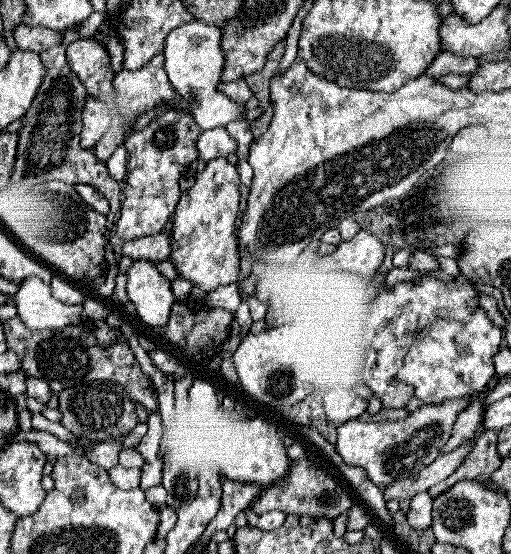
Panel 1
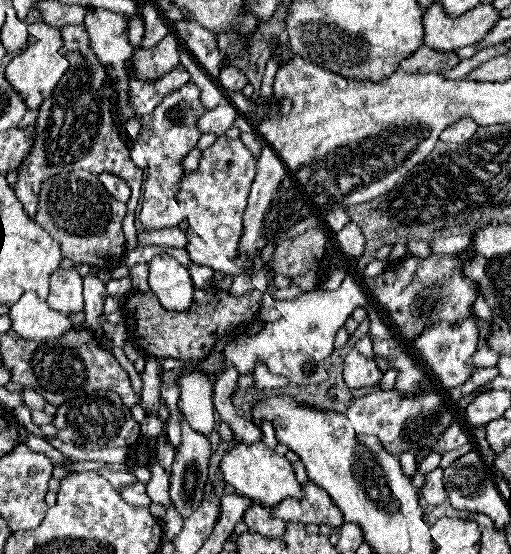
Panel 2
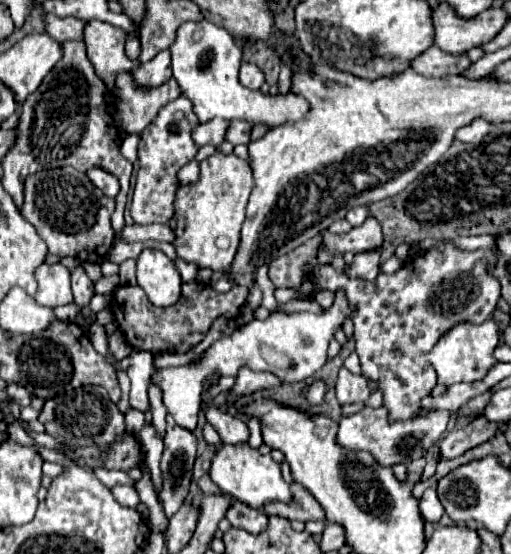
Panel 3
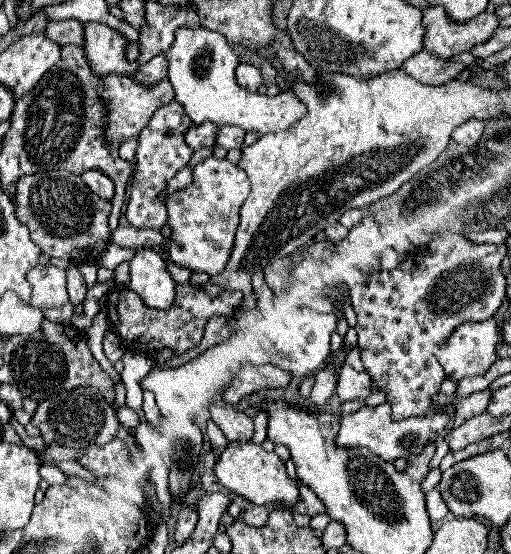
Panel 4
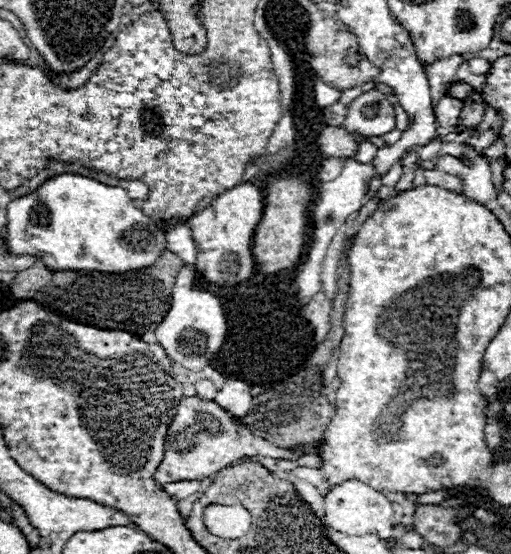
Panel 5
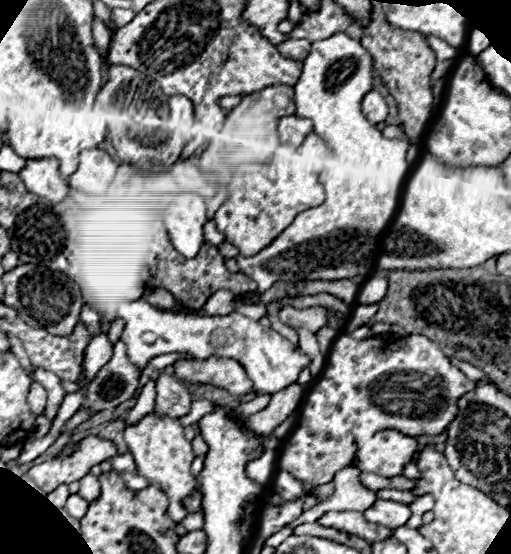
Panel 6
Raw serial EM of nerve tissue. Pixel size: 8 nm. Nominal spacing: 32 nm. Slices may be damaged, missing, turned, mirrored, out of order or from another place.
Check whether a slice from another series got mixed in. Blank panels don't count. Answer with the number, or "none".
5

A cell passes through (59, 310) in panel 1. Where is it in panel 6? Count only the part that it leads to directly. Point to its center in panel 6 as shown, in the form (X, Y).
(41, 177)

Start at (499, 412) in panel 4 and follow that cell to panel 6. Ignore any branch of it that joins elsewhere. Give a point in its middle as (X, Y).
(393, 515)

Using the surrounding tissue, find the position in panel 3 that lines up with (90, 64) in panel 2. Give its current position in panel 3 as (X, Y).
(87, 78)

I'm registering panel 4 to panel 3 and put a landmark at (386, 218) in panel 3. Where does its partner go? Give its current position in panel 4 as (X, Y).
(383, 223)

